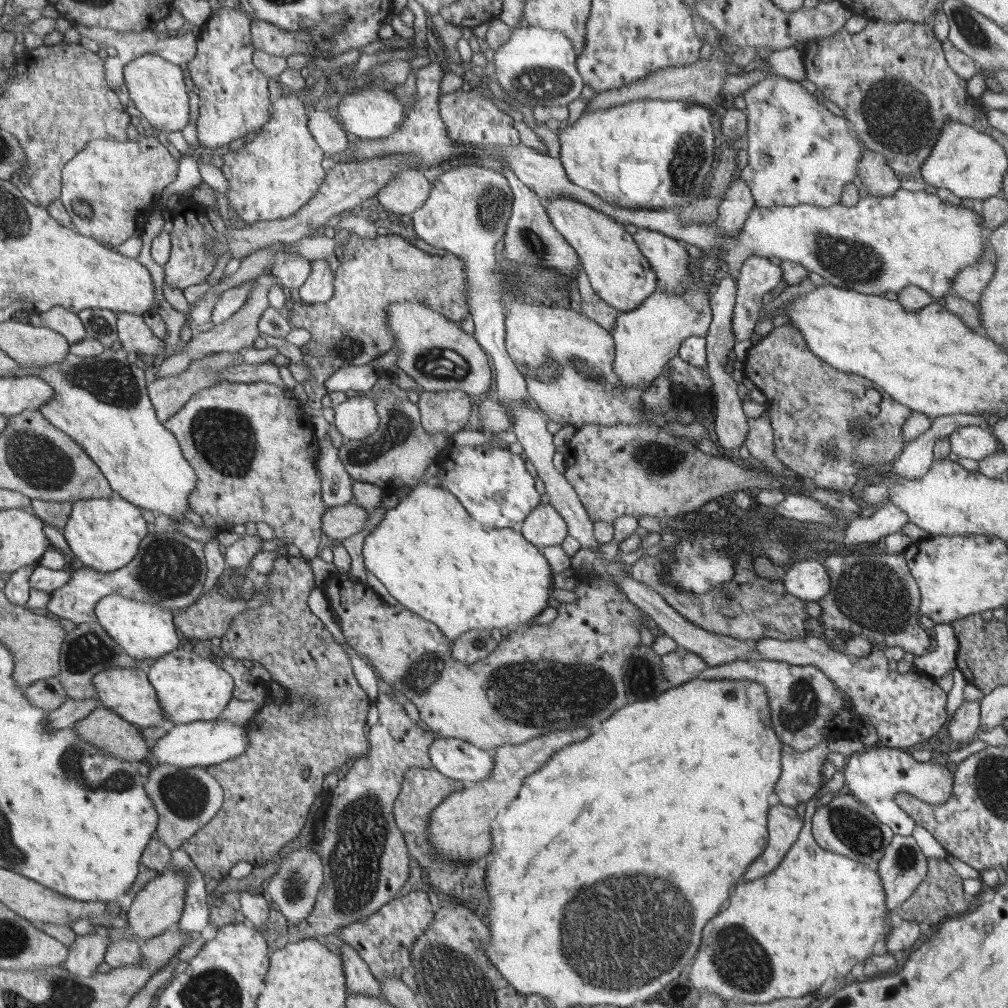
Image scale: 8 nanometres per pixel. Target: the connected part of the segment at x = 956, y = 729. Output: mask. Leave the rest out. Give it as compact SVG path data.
M963 701L948 722L948 734L953 740L952 746L967 745L977 738L982 729L980 717L980 702Z

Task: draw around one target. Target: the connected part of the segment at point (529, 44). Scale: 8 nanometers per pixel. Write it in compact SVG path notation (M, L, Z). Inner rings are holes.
M539 27L512 30L510 39L495 50L493 57L498 84L516 102L530 108L574 102L585 82L579 75L578 54L570 41L568 36L556 30Z

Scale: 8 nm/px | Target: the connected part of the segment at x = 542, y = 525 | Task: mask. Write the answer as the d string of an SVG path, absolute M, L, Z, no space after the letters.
M548 502L536 507L517 529L527 541L541 549L561 545L568 535L567 522Z

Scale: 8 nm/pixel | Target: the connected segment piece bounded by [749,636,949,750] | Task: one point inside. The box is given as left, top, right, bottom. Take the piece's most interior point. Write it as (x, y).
(907, 708)

